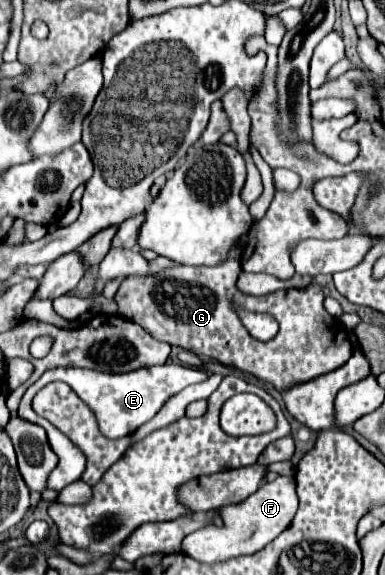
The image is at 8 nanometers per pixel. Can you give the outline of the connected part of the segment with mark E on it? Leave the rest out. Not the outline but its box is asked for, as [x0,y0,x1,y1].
[19,364,207,438]

